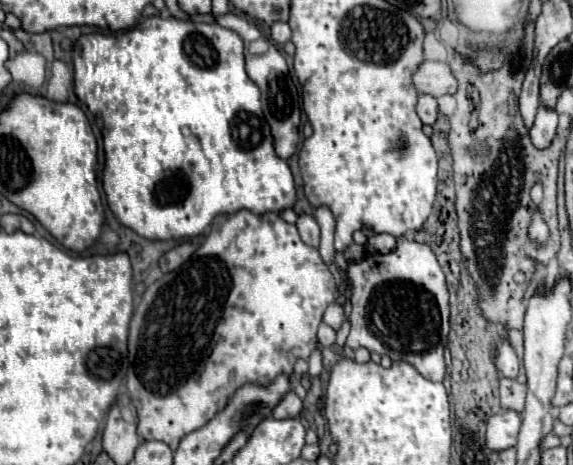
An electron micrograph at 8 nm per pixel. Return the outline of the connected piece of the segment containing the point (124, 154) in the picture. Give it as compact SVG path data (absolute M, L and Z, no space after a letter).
M149 16L129 32L115 34L85 34L75 42L73 48L73 72L75 72L75 94L89 108L97 126L103 134L105 146L105 170L103 170L103 190L107 194L109 208L115 218L135 230L139 236L149 240L179 240L199 236L215 216L233 214L239 210L251 210L255 214L263 212L281 212L295 202L295 184L291 170L285 160L277 158L273 152L273 138L269 132L269 124L261 112L259 104L259 88L245 72L245 56L243 56L243 40L237 32L229 28L221 28L219 24L193 24L183 22L173 16Z

